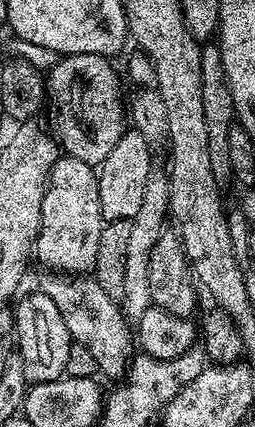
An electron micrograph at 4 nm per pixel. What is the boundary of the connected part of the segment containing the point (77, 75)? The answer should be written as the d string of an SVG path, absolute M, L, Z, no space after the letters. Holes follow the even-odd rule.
M75 53L74 55L60 56L54 67L47 72L47 95L48 98L49 95L53 98L53 111L57 114L58 121L61 122L51 128L52 134L65 155L75 157L94 169L100 168L107 153L111 153L111 149L115 149L119 137L123 137L123 133L127 129L127 107L124 102L121 104L121 81L123 83L123 79L121 75L117 76L113 62L112 58L99 53ZM80 119L89 135L81 135L81 127L77 124Z

